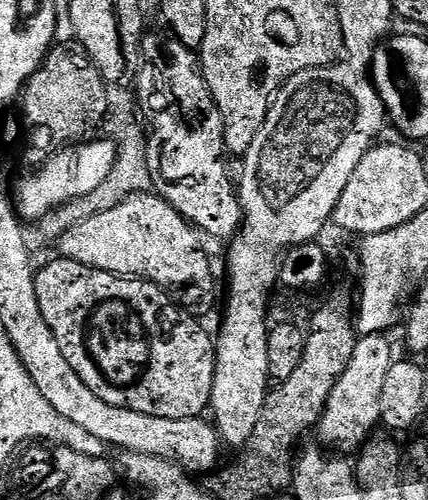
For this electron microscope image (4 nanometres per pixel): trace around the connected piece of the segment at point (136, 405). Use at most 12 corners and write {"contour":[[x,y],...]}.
{"contour":[[55,259],[38,303],[106,404],[212,404],[216,346],[151,281]]}

